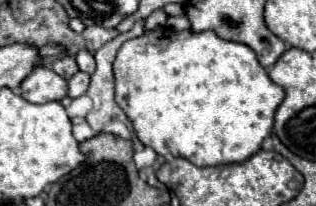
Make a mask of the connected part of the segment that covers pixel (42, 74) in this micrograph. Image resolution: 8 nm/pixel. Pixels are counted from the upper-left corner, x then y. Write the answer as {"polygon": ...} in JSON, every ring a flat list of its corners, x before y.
{"polygon":[[37,66,21,82,21,96,27,102,35,102,35,104,63,100,67,96,67,82,59,74,55,74,51,68]]}

